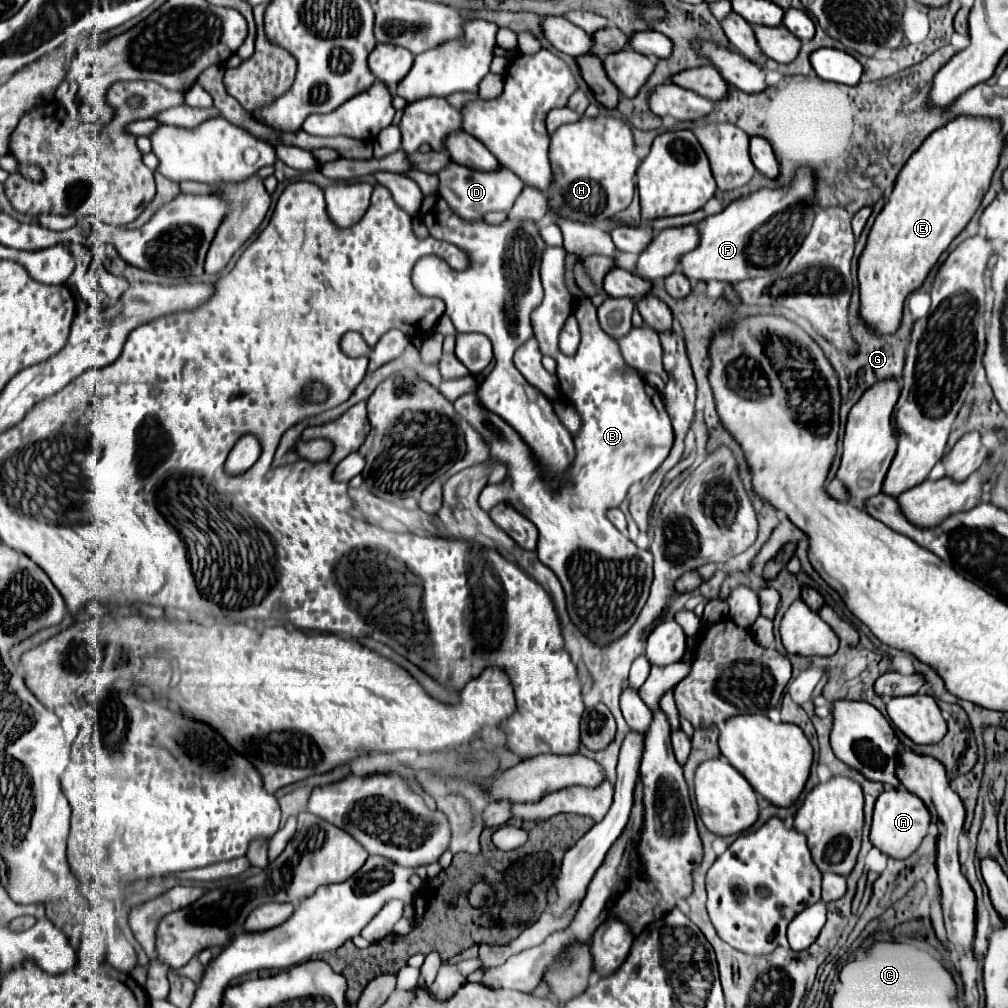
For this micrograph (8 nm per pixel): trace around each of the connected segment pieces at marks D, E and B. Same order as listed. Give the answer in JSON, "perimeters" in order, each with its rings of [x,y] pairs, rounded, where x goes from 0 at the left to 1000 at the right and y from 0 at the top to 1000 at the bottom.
{"perimeters":[[[[447,161],[443,167],[438,169],[438,196],[441,196],[447,208],[463,220],[479,218],[479,214],[485,210],[505,210],[519,187],[521,183],[517,181],[517,177],[501,167],[493,171],[471,171]]],[[[955,113],[945,117],[938,125],[930,127],[914,143],[914,147],[902,157],[900,165],[892,171],[890,183],[862,230],[860,244],[852,256],[852,270],[850,270],[852,288],[854,288],[854,313],[860,315],[864,323],[870,323],[874,331],[884,331],[886,327],[890,327],[898,296],[916,282],[930,256],[939,248],[945,236],[965,216],[977,190],[981,188],[995,147],[997,147],[997,133],[993,129],[991,117]]],[[[547,244],[541,246],[539,256],[537,256],[537,280],[539,280],[541,294],[539,294],[539,300],[527,312],[527,321],[531,327],[531,335],[535,337],[537,349],[549,353],[553,359],[553,375],[557,381],[555,383],[557,391],[561,397],[568,397],[568,405],[576,413],[576,425],[568,435],[570,456],[568,456],[564,468],[557,470],[557,474],[555,474],[555,470],[543,470],[537,464],[537,460],[533,458],[529,446],[521,440],[521,437],[499,415],[481,407],[473,399],[471,389],[457,393],[455,397],[451,397],[449,403],[451,403],[451,409],[457,415],[461,415],[477,431],[477,435],[485,440],[487,454],[491,454],[503,462],[503,472],[499,478],[483,480],[477,486],[475,502],[481,508],[485,508],[489,502],[501,498],[533,522],[535,556],[541,562],[545,562],[553,569],[555,577],[559,579],[559,585],[563,589],[563,605],[564,605],[568,619],[580,631],[584,631],[588,637],[606,637],[608,633],[614,633],[616,629],[620,629],[624,625],[624,621],[630,617],[632,609],[636,607],[638,599],[642,597],[644,581],[648,575],[648,550],[644,546],[634,546],[624,534],[620,534],[604,518],[602,506],[612,504],[620,496],[626,480],[642,476],[656,462],[656,458],[660,456],[660,452],[664,450],[664,446],[668,442],[668,427],[666,427],[664,413],[660,411],[656,391],[624,365],[618,365],[618,369],[614,373],[600,373],[598,381],[594,381],[596,385],[570,385],[570,369],[568,369],[570,353],[561,353],[553,341],[555,329],[568,309],[566,292],[572,296],[578,296],[570,306],[570,315],[574,317],[574,325],[576,325],[576,341],[574,341],[574,347],[570,349],[572,351],[572,383],[592,383],[592,377],[596,377],[594,373],[598,373],[600,367],[604,367],[604,363],[608,365],[608,361],[622,361],[616,355],[616,349],[612,347],[612,339],[608,339],[608,335],[596,327],[596,323],[592,319],[592,306],[584,298],[586,294],[592,292],[592,288],[598,288],[598,276],[610,264],[610,258],[604,254],[598,254],[598,252],[586,252],[586,254],[578,256],[578,264],[570,252],[563,254],[561,246],[547,246]]]]}

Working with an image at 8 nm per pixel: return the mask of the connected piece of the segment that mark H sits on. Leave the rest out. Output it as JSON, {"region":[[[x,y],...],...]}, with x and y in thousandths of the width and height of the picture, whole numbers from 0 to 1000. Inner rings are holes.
{"region":[[[592,115],[559,123],[547,133],[545,157],[553,177],[545,204],[555,212],[572,216],[572,220],[588,222],[588,218],[606,216],[626,202],[634,157],[630,153],[628,131],[616,117]]]}

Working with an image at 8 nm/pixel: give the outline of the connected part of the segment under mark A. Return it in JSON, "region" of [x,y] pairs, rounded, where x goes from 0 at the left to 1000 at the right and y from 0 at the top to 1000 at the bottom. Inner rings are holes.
{"region":[[[898,782],[878,784],[868,796],[862,833],[868,841],[872,841],[880,849],[902,851],[918,831],[922,815],[924,815],[924,808],[908,788],[902,788]]]}

